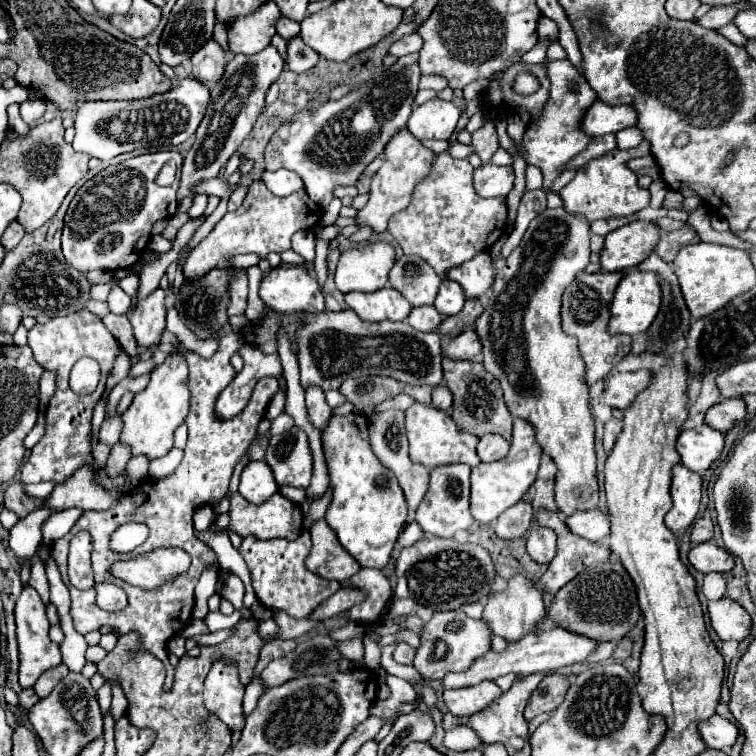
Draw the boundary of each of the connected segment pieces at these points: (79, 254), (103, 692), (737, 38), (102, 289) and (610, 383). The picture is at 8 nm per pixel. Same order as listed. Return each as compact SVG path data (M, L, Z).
M154 152L108 166L74 194L64 218L62 232L62 254L68 264L72 264L78 272L96 268L114 272L120 268L130 268L140 260L134 256L142 256L150 240L152 224L160 218L172 218L172 200L176 214L178 180L168 188L160 188L154 182L156 174L168 160L176 160L180 166L182 154Z
M104 684L100 690L98 690L98 704L100 704L100 712L102 712L102 716L106 716L108 714L108 710L110 710L110 698L112 698L112 694L110 694L110 686L108 684Z
M728 24L728 26L722 26L720 30L716 30L718 34L726 36L732 44L738 44L738 46L744 46L746 44L746 38L742 36L742 32L736 28L736 24Z
M114 278L107 282L106 284L96 284L91 287L90 298L93 300L105 301L108 297L108 294L114 286Z
M638 370L638 372L618 372L606 378L606 388L600 396L600 402L624 410L646 384L650 384L650 372Z

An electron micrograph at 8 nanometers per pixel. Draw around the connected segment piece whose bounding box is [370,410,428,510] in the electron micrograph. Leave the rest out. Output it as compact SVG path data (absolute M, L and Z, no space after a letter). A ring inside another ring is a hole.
M384 410L384 412L372 414L370 420L372 420L370 422L372 424L370 426L370 444L372 444L374 454L380 458L380 462L386 468L390 468L396 474L410 510L416 510L418 504L422 502L422 496L426 494L426 488L428 488L428 468L414 464L408 458L408 438L406 438L406 428L404 428L404 412L402 410Z

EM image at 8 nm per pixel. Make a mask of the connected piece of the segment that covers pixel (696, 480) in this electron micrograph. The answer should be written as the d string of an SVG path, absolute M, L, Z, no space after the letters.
M676 464L672 468L672 510L666 514L666 526L674 534L686 532L686 528L694 522L698 508L700 508L700 492L702 492L702 478L698 472Z

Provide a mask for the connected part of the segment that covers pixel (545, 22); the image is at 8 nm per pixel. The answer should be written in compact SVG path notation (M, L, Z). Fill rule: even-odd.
M542 16L540 24L538 24L538 36L540 36L540 40L546 40L546 38L556 40L558 38L558 26L556 26L556 22L550 20L550 18L546 18L546 16Z

